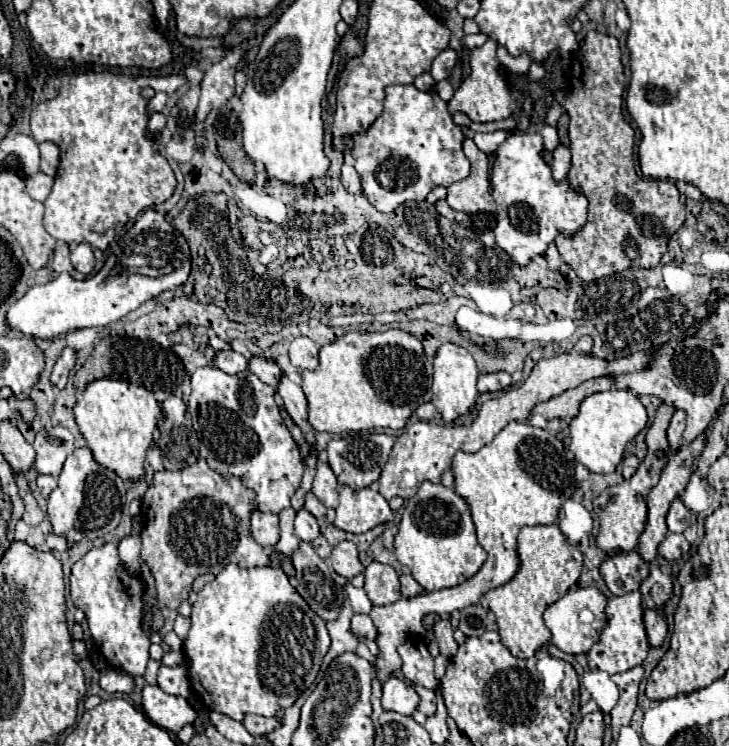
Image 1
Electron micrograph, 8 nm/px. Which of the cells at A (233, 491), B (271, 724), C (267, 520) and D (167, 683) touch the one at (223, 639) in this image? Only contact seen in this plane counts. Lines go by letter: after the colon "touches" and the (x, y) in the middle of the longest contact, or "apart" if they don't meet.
A: touches (242, 567)
B: touches (258, 715)
C: apart
D: touches (189, 678)

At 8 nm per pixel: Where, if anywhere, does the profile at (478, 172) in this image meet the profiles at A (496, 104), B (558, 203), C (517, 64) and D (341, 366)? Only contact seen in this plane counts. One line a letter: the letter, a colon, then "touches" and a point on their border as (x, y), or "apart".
A: apart
B: touches (490, 189)
C: apart
D: apart

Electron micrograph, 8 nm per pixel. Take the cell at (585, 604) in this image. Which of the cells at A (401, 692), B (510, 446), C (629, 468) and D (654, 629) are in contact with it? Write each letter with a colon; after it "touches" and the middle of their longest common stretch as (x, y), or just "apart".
A: apart
B: apart
C: apart
D: apart

